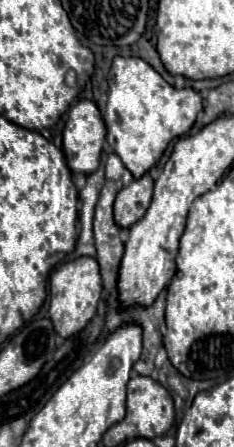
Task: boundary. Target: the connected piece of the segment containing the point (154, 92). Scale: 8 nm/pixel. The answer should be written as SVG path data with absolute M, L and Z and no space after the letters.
M115 57L111 65L111 77L107 73L109 84L107 111L105 111L105 125L107 125L107 143L113 147L113 151L121 157L123 165L133 173L135 179L139 179L143 173L147 173L163 155L169 141L173 141L177 135L187 133L197 113L201 111L201 95L195 89L175 89L171 87L147 61L139 57Z

